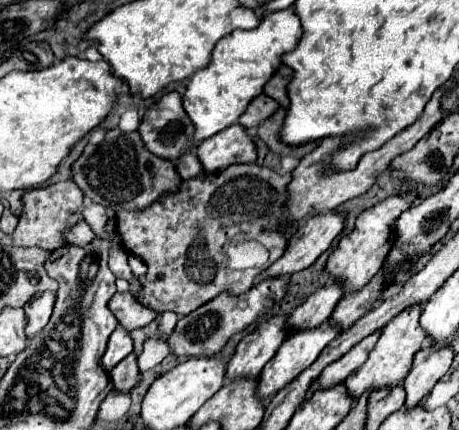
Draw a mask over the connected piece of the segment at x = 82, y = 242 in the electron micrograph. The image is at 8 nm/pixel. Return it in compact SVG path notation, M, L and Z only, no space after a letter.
M79 222L71 230L67 230L67 242L75 246L87 246L93 240L93 230L87 222Z

